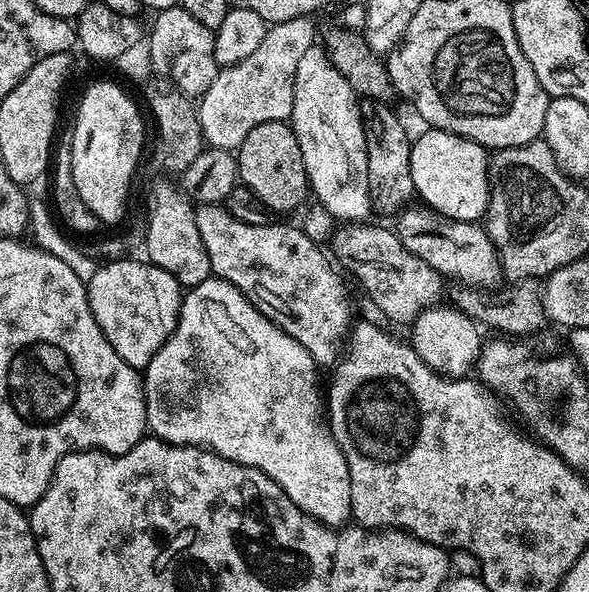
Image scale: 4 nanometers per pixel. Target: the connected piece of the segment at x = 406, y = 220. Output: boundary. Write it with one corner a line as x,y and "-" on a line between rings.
413,203
402,208
395,219
395,232
403,247
407,247
411,255
419,255
419,259
423,259
442,278
455,277
459,280
457,282
467,287
489,287
496,277
502,276
497,249
478,222
451,219
436,213
424,203

